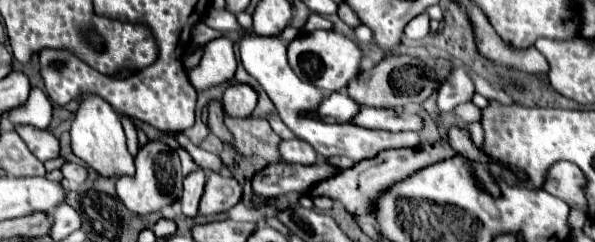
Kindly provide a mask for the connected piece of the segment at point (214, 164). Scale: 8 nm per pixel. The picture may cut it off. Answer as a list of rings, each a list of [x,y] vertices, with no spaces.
[[[183,133],[177,134],[176,139],[178,143],[180,143],[180,147],[186,149],[186,151],[192,155],[192,159],[194,159],[202,169],[206,169],[206,171],[222,171],[222,169],[226,169],[226,165],[222,163],[222,159],[220,159],[218,155],[208,153],[208,151],[204,151],[202,147],[190,143],[190,139]]]

